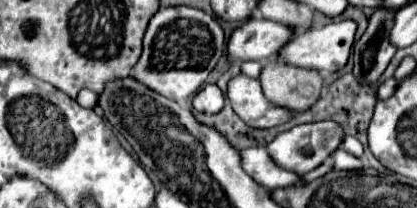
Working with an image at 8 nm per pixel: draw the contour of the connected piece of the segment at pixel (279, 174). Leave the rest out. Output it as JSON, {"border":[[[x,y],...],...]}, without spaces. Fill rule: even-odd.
{"border":[[[253,147],[253,149],[243,149],[243,169],[265,189],[277,189],[277,187],[289,187],[297,185],[301,181],[301,175],[277,167],[277,163],[269,157],[265,147]]]}

